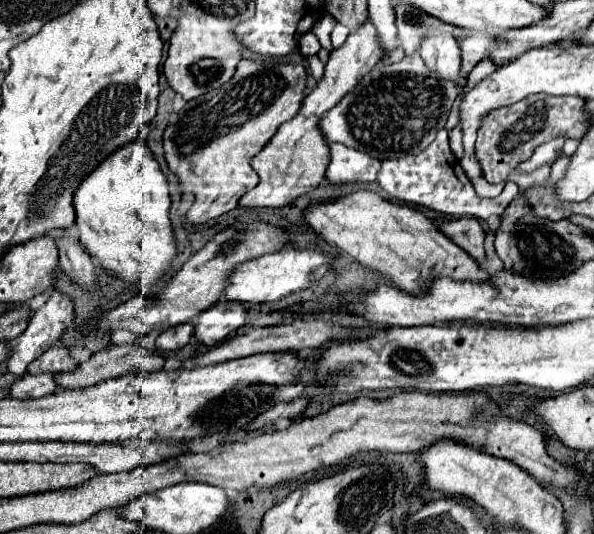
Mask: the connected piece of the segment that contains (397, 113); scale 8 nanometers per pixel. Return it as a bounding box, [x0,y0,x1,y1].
[318,53,464,159]

